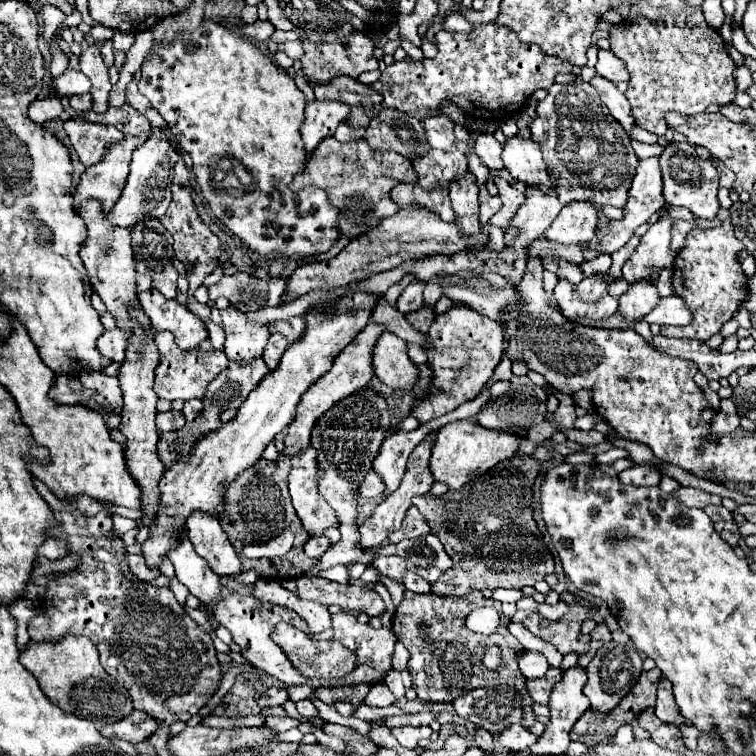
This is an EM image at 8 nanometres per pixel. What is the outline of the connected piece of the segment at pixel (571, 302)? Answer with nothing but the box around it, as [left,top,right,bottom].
[554,281,618,321]

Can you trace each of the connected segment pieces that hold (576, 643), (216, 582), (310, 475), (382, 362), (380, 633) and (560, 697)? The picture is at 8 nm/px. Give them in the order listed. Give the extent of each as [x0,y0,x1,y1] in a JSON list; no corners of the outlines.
[[524,593,596,655],[168,537,222,607],[288,447,340,535],[372,331,416,389],[332,611,398,685],[518,667,590,755]]

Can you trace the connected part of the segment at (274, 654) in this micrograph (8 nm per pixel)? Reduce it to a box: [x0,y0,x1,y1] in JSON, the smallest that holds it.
[212,595,338,689]

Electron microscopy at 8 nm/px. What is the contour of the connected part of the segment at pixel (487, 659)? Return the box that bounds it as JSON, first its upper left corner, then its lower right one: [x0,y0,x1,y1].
[484,647,500,669]

